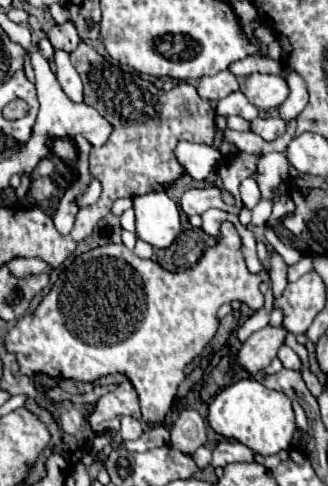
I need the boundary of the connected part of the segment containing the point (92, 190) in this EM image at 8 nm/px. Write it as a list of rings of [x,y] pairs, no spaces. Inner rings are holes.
[[[94,179],[94,181],[90,181],[90,183],[88,183],[86,191],[84,191],[82,195],[78,195],[78,197],[76,197],[76,203],[78,203],[80,207],[88,207],[88,205],[96,203],[96,201],[98,201],[98,197],[100,197],[100,183]]]

